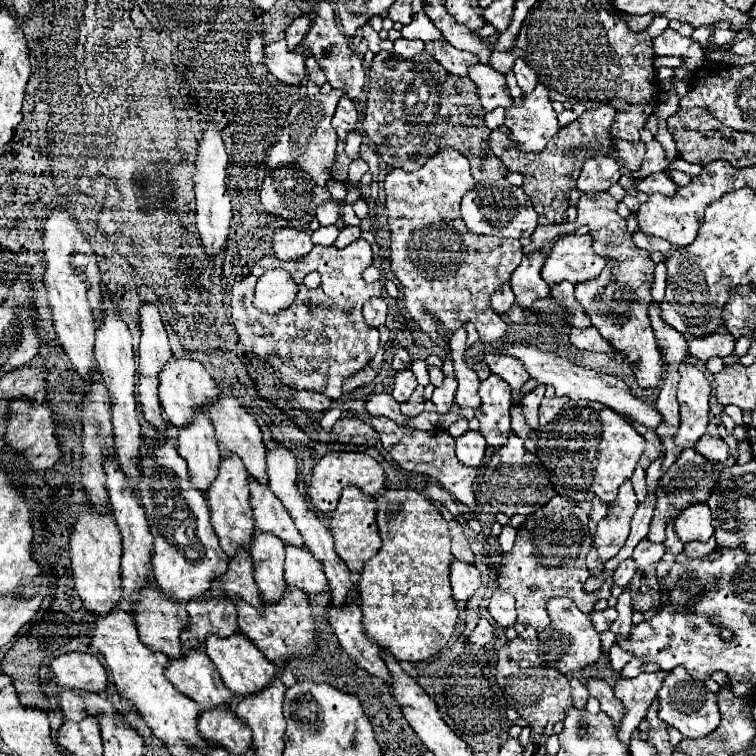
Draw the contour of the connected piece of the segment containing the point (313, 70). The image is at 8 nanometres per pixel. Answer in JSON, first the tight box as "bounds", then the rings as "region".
{"bounds":[306,56,326,86],"region":[[[312,56],[306,60],[306,68],[308,68],[308,80],[310,80],[310,82],[314,82],[316,86],[322,86],[322,84],[326,82],[326,76],[324,76],[324,72],[320,70],[318,62],[316,62]]]}

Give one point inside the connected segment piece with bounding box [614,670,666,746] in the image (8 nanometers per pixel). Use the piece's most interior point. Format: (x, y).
(637, 694)

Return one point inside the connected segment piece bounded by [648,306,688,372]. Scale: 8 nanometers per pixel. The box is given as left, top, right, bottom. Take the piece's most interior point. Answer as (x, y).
(673, 345)

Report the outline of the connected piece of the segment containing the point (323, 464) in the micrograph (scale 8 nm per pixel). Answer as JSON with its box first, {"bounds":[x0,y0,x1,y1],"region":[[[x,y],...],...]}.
{"bounds":[308,452,386,512],"region":[[[330,452],[314,466],[312,482],[308,488],[308,498],[312,500],[316,510],[332,512],[336,510],[336,504],[338,504],[338,498],[344,486],[354,484],[368,494],[380,494],[384,490],[384,480],[386,480],[386,474],[376,458],[368,454],[360,454],[360,452]]]}

